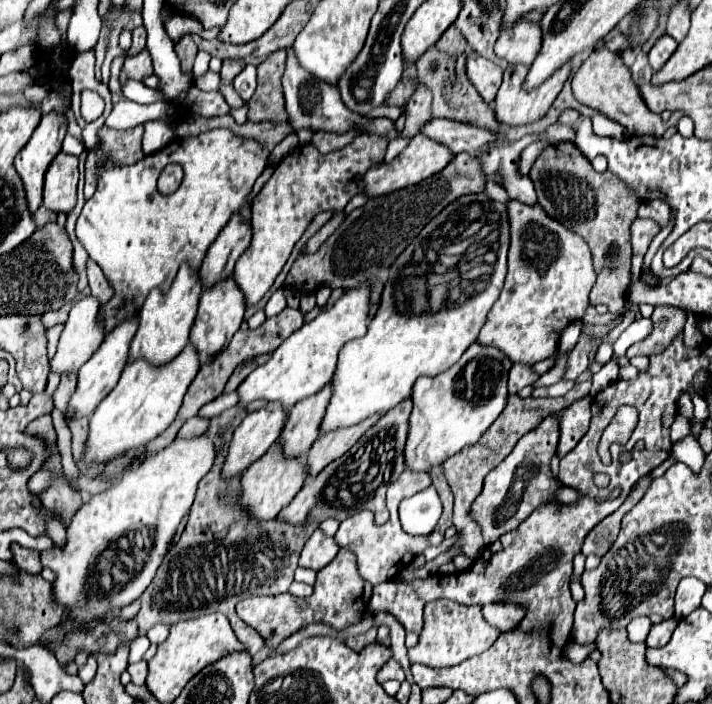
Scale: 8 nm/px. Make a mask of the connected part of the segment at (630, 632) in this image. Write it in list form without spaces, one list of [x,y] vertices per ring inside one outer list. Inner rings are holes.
[[[641,616],[641,618],[633,618],[627,626],[627,638],[631,642],[645,642],[647,634],[649,634],[649,628],[651,628],[651,622],[649,618]]]

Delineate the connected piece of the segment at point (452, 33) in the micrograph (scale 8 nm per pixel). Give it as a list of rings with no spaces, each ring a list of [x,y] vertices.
[[[451,26],[451,28],[447,28],[447,32],[439,38],[437,48],[439,48],[441,52],[447,52],[447,54],[463,54],[465,48],[467,48],[467,40],[463,38],[463,34],[459,32],[457,26]]]

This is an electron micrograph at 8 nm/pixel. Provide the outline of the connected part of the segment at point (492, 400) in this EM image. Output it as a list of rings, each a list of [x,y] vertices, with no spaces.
[[[473,342],[465,354],[443,374],[421,376],[413,388],[413,412],[409,418],[409,438],[405,446],[405,464],[409,470],[427,470],[457,454],[463,446],[475,444],[481,434],[497,420],[507,406],[507,370],[513,362],[497,348]]]

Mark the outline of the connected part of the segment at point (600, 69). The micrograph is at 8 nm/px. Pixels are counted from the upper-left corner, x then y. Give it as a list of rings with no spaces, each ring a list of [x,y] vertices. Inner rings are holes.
[[[605,46],[597,48],[583,64],[581,68],[573,74],[571,78],[573,84],[573,96],[577,102],[605,114],[607,118],[615,120],[617,124],[621,124],[623,128],[629,130],[629,134],[633,136],[663,136],[663,132],[669,127],[678,123],[683,116],[680,111],[672,113],[667,122],[661,120],[659,114],[653,114],[645,104],[643,98],[639,94],[639,88],[633,84],[631,80],[631,72],[629,68],[623,64],[621,56],[617,52],[609,52]]]

